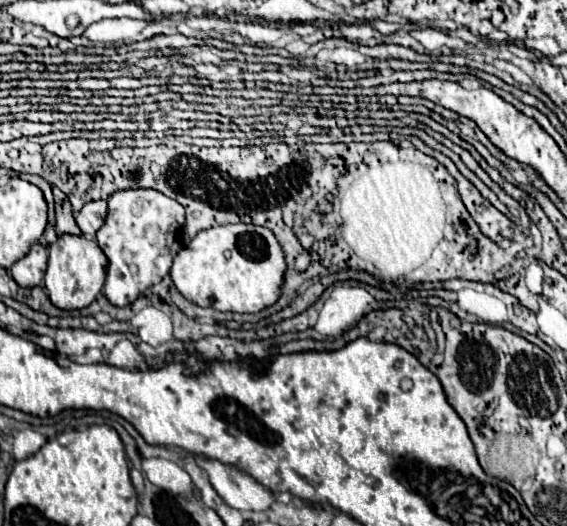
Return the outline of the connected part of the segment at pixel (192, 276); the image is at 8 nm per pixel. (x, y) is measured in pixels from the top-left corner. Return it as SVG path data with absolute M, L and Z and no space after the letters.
M222 225L200 231L176 255L170 277L176 289L200 307L234 313L258 313L272 307L282 295L286 273L284 251L266 227L258 225Z

